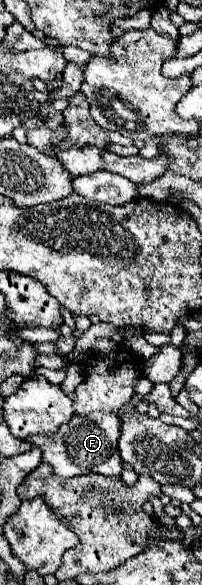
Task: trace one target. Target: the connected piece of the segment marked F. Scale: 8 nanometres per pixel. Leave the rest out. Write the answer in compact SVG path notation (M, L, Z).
M134 394L128 404L124 404L118 412L92 412L86 416L74 416L70 422L62 424L60 430L52 436L32 436L26 442L42 450L42 464L50 464L54 474L62 478L72 478L80 474L102 474L102 476L120 476L122 474L122 460L116 452L118 438L120 438L120 424L122 414L132 412L138 402L144 402L144 396Z

